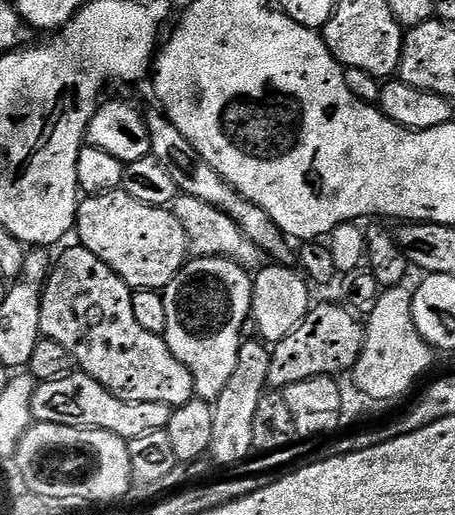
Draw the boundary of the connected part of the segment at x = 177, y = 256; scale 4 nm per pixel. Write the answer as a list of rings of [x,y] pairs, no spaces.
[[[121,189],[86,196],[75,214],[74,234],[93,257],[101,257],[117,277],[137,291],[162,292],[189,258],[185,229],[181,229],[174,210],[145,205]]]

